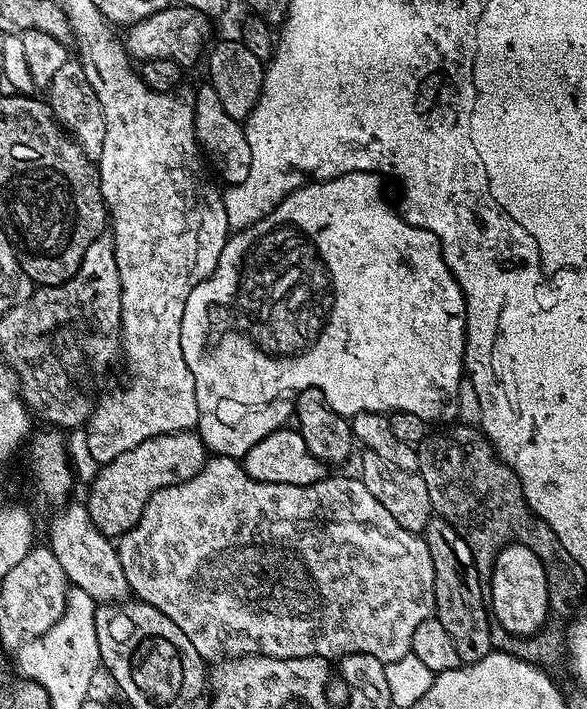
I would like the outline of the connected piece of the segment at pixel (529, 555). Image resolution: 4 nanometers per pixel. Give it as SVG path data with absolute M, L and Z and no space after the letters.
M509 546L498 554L494 573L494 587L496 586L496 608L494 604L494 620L513 632L514 635L535 636L547 619L548 612L548 583L546 570L532 548Z

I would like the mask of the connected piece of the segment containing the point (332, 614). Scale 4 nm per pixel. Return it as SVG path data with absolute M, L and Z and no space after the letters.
M213 455L205 460L202 470L194 474L194 478L154 493L150 502L146 502L136 525L119 537L118 551L129 589L134 596L136 592L137 601L154 606L166 614L166 618L170 618L170 622L174 622L174 626L178 626L178 630L182 630L182 634L194 642L194 650L198 650L198 654L208 662L212 662L215 656L273 656L279 660L320 656L332 662L355 652L370 654L384 665L397 661L411 653L414 630L418 630L421 622L433 619L436 611L434 562L430 558L430 550L423 535L402 530L402 526L390 518L390 510L386 510L386 506L382 506L382 502L378 502L355 475L331 476L310 486L258 482L246 474L243 463L237 457Z

